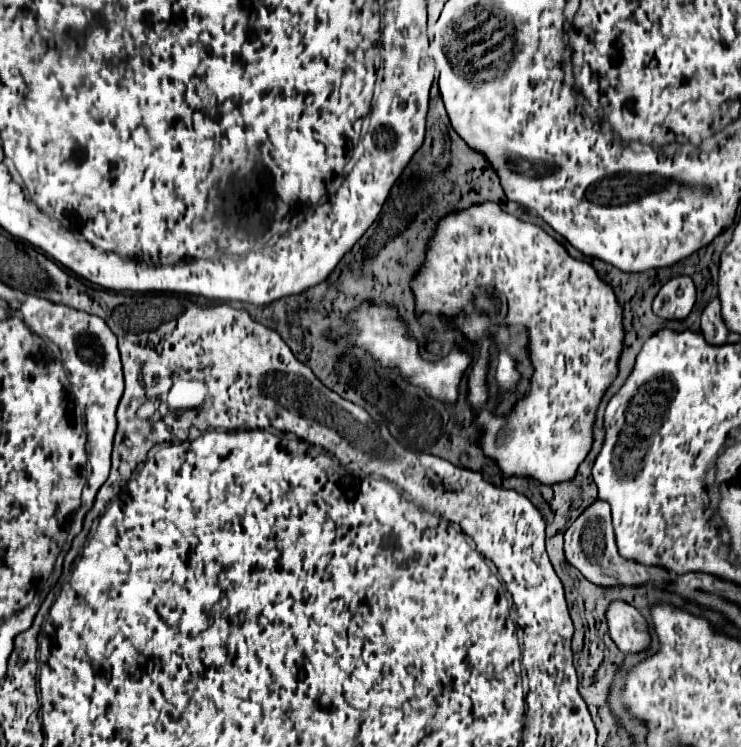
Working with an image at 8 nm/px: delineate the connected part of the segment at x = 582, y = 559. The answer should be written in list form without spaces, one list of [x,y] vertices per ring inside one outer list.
[[[594,500],[566,530],[564,534],[564,552],[566,560],[576,566],[590,582],[598,586],[614,586],[614,584],[644,584],[644,582],[654,582],[656,586],[676,590],[676,582],[670,580],[670,570],[666,572],[660,566],[646,566],[634,560],[628,560],[618,554],[616,540],[614,540],[614,530],[612,530],[612,518],[610,518],[610,506],[604,500]]]

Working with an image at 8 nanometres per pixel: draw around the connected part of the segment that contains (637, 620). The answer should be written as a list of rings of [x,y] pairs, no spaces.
[[[612,600],[606,608],[606,622],[610,638],[624,654],[640,652],[648,646],[648,624],[634,606],[622,600]]]

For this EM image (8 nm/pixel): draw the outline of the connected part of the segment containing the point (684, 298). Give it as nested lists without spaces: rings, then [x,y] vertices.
[[[676,276],[668,280],[652,302],[652,312],[664,320],[684,320],[696,302],[692,278]]]

